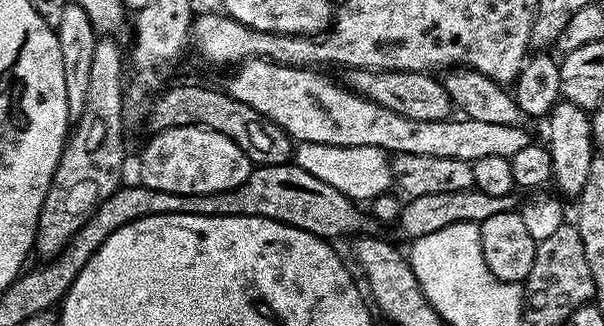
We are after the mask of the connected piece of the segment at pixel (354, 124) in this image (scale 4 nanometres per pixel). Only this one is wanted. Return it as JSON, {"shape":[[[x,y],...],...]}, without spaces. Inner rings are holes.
{"shape":[[[245,60],[243,64],[235,69],[236,72],[229,78],[226,84],[227,92],[234,98],[238,98],[238,102],[246,102],[246,106],[254,106],[254,110],[258,110],[258,114],[262,114],[266,118],[270,118],[270,122],[274,122],[278,126],[282,126],[282,130],[286,130],[286,134],[291,136],[293,141],[301,144],[325,144],[326,146],[342,146],[349,148],[350,146],[370,146],[371,148],[380,148],[386,154],[395,154],[405,152],[406,154],[430,154],[434,158],[458,158],[459,160],[467,160],[469,162],[478,158],[486,158],[489,154],[498,154],[499,156],[511,157],[518,154],[518,150],[522,150],[522,146],[526,146],[530,142],[530,136],[524,128],[515,128],[514,126],[494,126],[493,124],[475,124],[473,120],[467,118],[449,118],[439,120],[438,122],[418,122],[410,118],[402,118],[402,114],[394,114],[394,110],[386,110],[386,106],[378,106],[378,102],[370,102],[364,96],[360,96],[357,92],[353,92],[351,88],[343,83],[331,80],[328,76],[323,76],[323,71],[307,68],[291,68],[289,64],[274,64],[270,60]]]}

